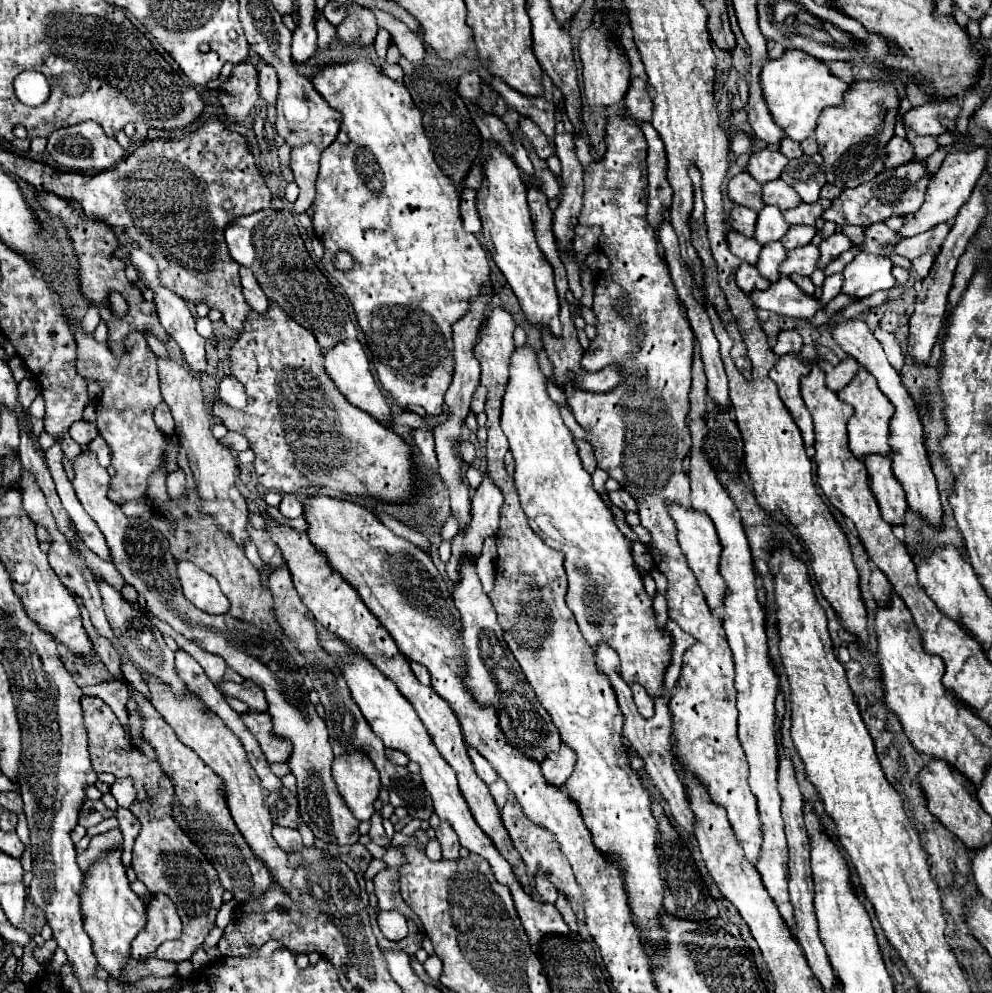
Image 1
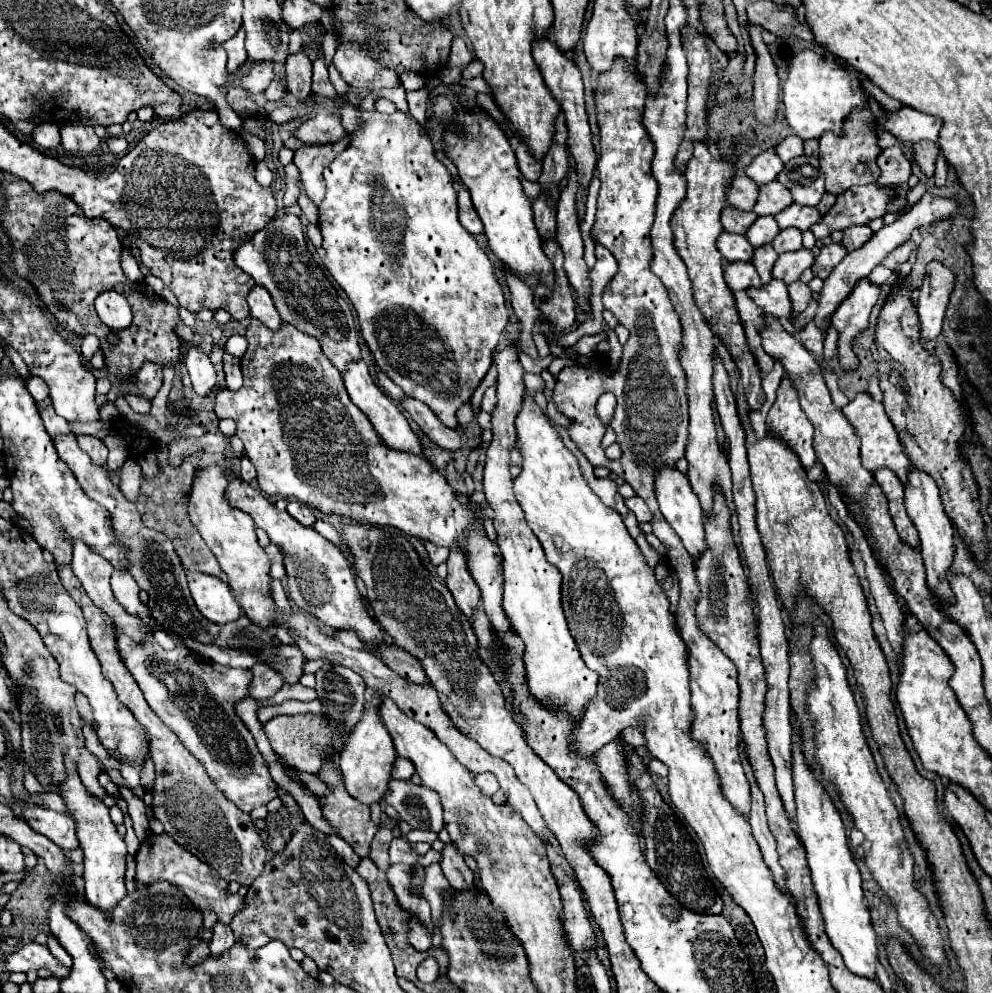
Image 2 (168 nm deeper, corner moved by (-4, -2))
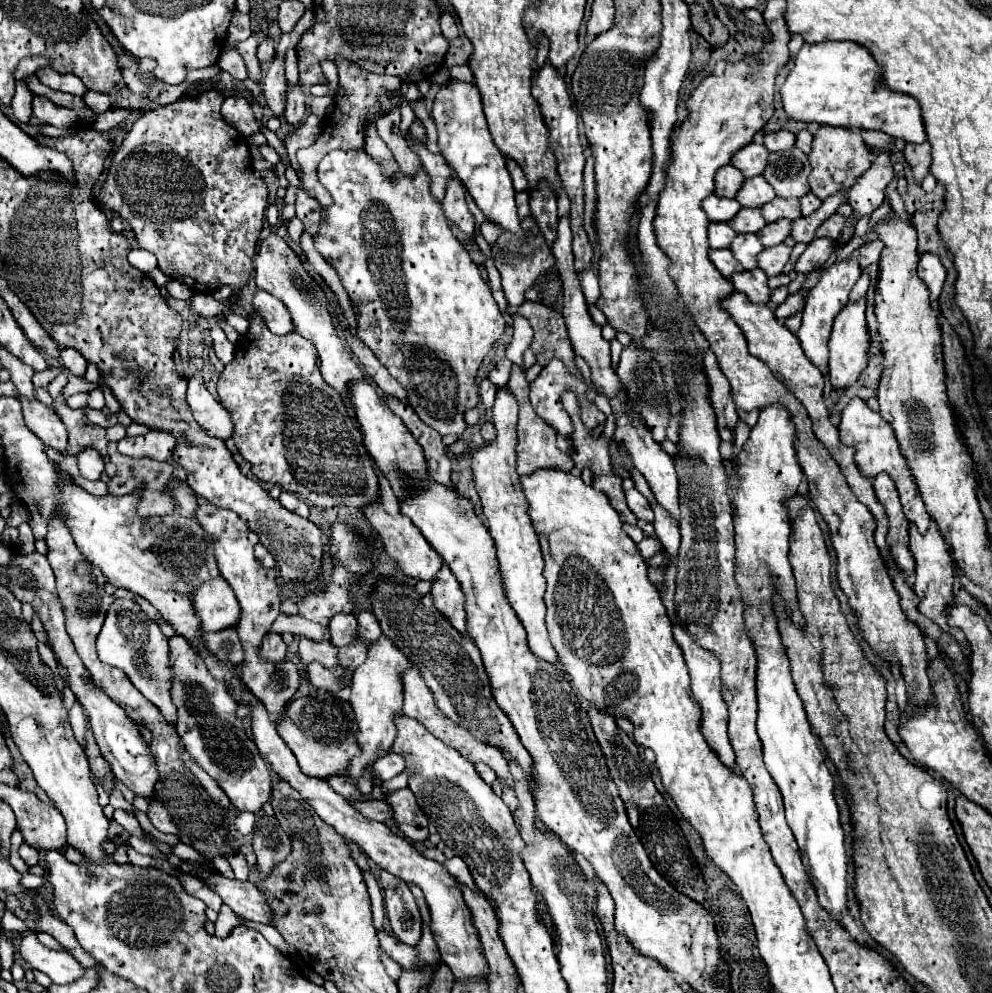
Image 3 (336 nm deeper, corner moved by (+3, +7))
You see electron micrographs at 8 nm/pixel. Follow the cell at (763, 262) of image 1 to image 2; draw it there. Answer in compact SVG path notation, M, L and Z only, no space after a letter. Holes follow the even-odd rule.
M766 244L766 246L760 246L754 250L754 258L752 258L752 264L756 268L756 272L760 274L762 282L768 284L772 280L772 268L774 268L774 262L780 254L772 248L772 244Z

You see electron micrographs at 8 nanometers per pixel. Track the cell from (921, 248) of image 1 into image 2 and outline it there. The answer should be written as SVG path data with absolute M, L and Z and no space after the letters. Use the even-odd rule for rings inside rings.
M908 240L906 244L902 244L900 248L896 248L892 254L888 254L886 256L886 260L882 262L884 266L888 266L888 268L892 268L892 270L898 270L902 264L906 264L908 260L910 260L910 256L912 256L912 250L914 250L914 240Z

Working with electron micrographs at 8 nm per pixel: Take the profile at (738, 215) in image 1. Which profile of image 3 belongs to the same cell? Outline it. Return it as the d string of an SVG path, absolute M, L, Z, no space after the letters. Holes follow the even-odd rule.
M709 195L701 203L701 207L707 213L709 221L731 221L737 215L737 211L741 209L741 205L735 199L725 199L725 197L717 197L717 195Z

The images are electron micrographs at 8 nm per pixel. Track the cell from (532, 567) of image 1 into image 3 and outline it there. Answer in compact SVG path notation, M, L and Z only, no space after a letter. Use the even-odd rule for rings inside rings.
M499 389L495 405L493 405L493 421L497 429L497 439L481 447L481 451L473 453L473 473L477 491L483 503L483 515L489 523L489 533L497 547L497 559L501 567L501 577L505 581L507 601L515 609L517 617L521 619L531 651L553 663L561 665L555 649L551 647L549 633L545 627L545 577L543 577L543 555L539 549L539 537L533 529L531 517L527 513L527 499L521 491L521 477L517 475L517 401L511 393Z

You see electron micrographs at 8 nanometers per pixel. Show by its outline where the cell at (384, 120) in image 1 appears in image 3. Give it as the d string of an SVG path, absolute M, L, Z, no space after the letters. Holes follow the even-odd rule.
M343 149L331 151L331 153L325 155L325 159L321 161L317 171L319 171L321 185L333 197L333 205L325 209L327 211L327 223L321 223L321 233L315 237L315 247L331 263L331 267L337 271L343 287L349 293L349 299L359 307L359 317L357 317L359 339L377 355L377 359L387 367L387 371L393 375L393 379L397 379L401 383L401 387L405 387L405 391L409 393L409 405L415 409L415 413L419 415L419 419L425 425L435 429L439 435L449 435L449 433L461 435L467 429L465 411L477 407L477 403L479 403L479 387L475 383L475 375L477 375L481 363L485 361L485 357L491 353L493 345L499 341L501 333L505 331L505 319L499 313L499 307L491 297L489 285L483 281L483 277L481 277L479 269L475 267L475 263L471 261L469 253L453 237L453 233L447 225L447 219L443 215L441 203L437 203L435 197L429 191L431 179L425 171L419 171L419 175L415 179L409 179L403 173L397 173L393 179L389 179L379 171L379 165L363 149L361 151L343 151Z

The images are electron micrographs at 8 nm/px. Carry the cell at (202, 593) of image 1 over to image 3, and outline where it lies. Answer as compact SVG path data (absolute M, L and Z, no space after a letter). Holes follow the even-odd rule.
M215 577L203 583L193 593L193 605L197 617L201 619L203 631L225 631L237 625L241 617L239 601L235 599L233 589L223 577Z

